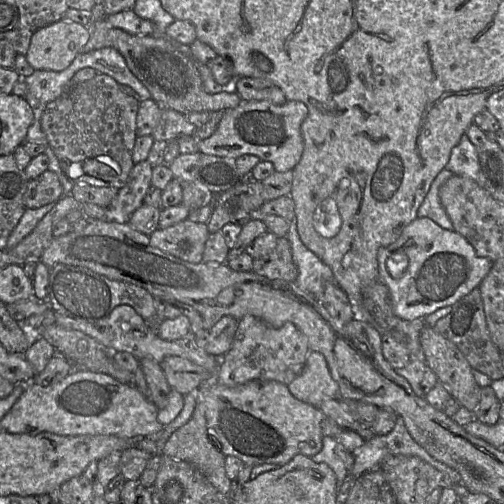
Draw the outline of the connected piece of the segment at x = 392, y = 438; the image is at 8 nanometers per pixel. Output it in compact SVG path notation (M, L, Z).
M398 416L392 431L385 435L375 435L360 448L354 450L354 464L349 471L353 477L381 467L386 456L417 456L436 469L447 474L454 484L461 484L462 478L457 470L436 460L409 433L404 419Z

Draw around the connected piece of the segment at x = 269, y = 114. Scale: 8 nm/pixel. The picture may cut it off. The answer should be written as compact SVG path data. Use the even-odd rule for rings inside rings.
M242 100L235 108L224 110L217 130L199 143L202 153L237 159L245 154L269 161L278 172L292 170L300 161L304 140L301 124L308 115L307 106L300 101L287 101L282 105L267 100Z

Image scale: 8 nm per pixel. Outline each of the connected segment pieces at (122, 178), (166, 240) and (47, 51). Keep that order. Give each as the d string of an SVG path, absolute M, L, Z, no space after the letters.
M97 73L92 79L76 83L49 102L41 117L41 128L67 176L68 168L77 163L85 173L83 177L89 175L121 189L135 165L133 150L138 137L139 107L140 101L123 92L115 79Z
M188 218L164 229L158 228L150 235L150 239L153 246L164 252L187 262L201 263L203 262L206 242L210 234L211 232L206 223L193 222Z
M59 20L34 32L26 59L35 70L62 71L81 52L89 37L89 27Z

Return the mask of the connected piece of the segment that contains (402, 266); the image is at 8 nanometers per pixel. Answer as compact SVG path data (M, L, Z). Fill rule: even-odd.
M417 217L394 243L380 247L377 260L379 281L389 290L395 315L408 321L424 319L439 308L452 306L480 286L493 264L479 257L461 234L442 228L428 217Z

